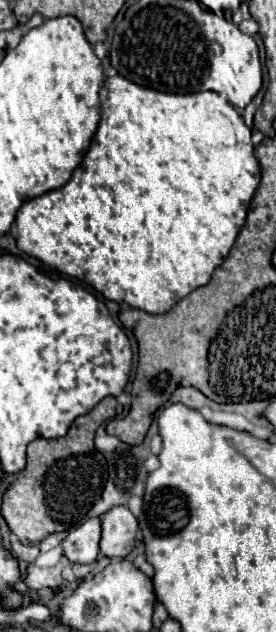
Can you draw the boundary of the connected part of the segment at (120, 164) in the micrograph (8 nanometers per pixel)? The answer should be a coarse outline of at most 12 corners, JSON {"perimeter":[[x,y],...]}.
{"perimeter":[[122,76],[18,248],[164,314],[210,282],[260,164],[216,92]]}

